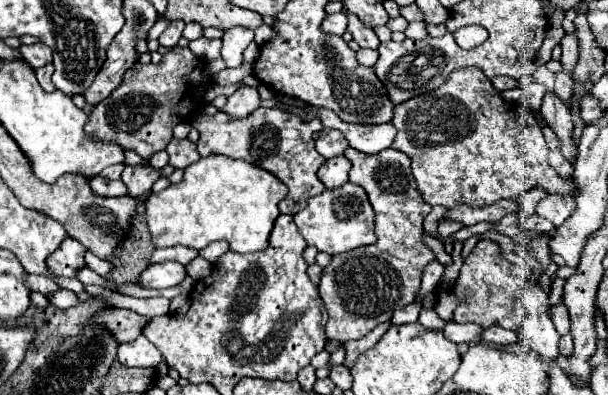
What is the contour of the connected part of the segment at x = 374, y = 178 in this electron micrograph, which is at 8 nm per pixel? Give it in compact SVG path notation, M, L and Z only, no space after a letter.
M348 148L344 156L352 162L350 182L366 190L376 212L376 242L332 256L328 268L322 270L318 290L330 314L326 336L340 344L362 338L376 324L390 320L394 310L412 304L420 290L422 270L434 258L432 250L422 242L422 222L432 206L424 202L416 188L410 158L392 148L378 154L362 154Z

